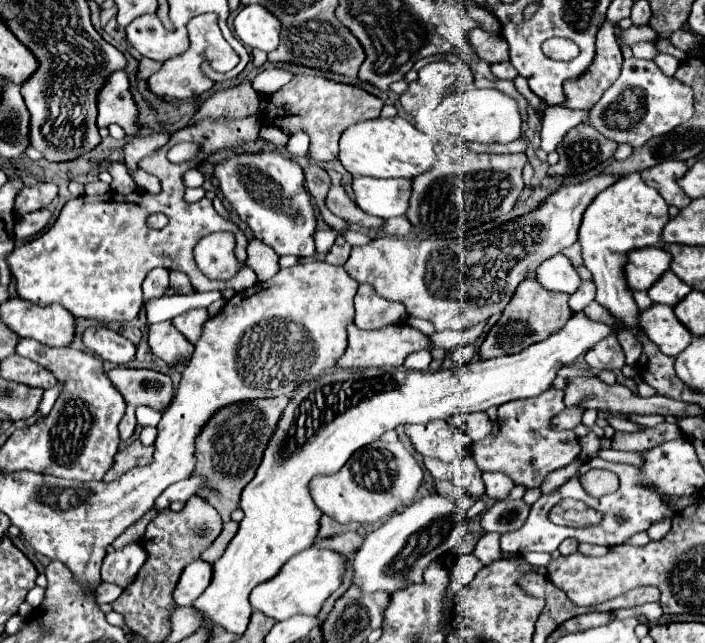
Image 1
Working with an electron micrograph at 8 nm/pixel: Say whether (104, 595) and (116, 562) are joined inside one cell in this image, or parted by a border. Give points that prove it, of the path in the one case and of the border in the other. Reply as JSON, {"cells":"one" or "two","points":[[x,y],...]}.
{"cells":"two","points":[[101,581],[110,584],[115,584],[116,586],[119,586],[123,589]]}

